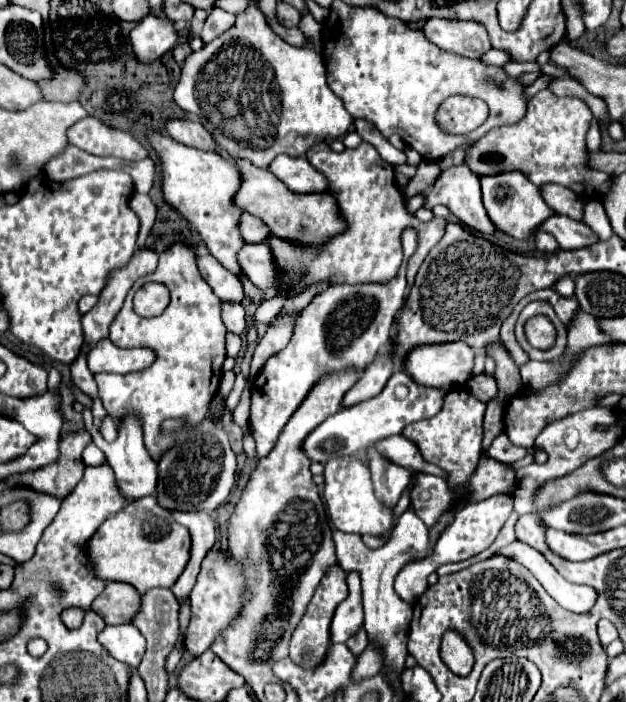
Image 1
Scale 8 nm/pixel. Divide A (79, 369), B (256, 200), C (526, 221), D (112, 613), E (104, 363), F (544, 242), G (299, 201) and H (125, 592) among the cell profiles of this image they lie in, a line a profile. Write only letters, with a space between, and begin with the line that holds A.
A
B G
C
D H
E
F

